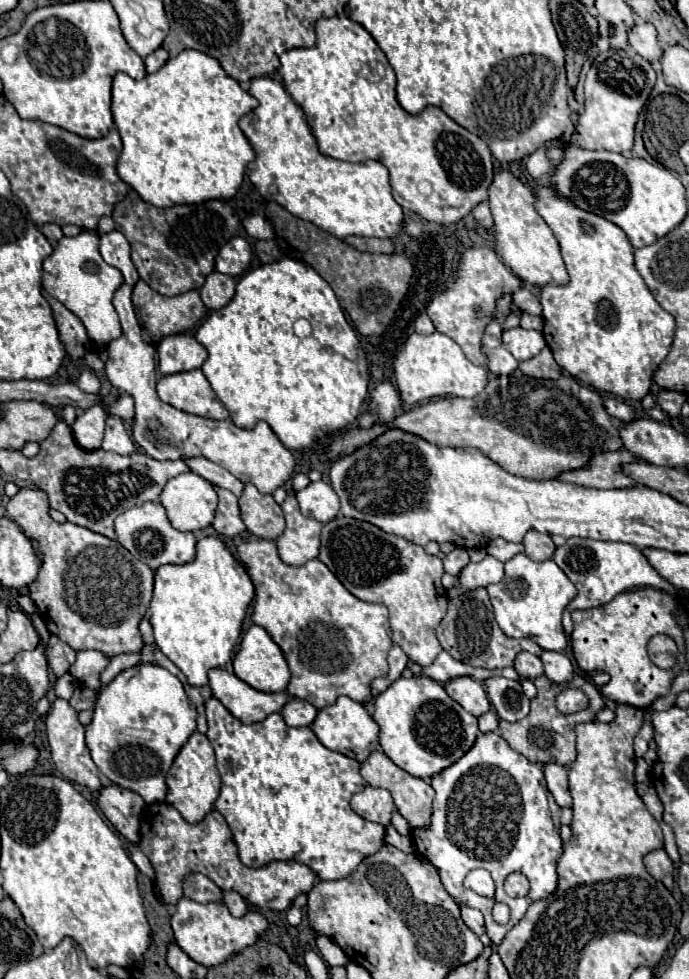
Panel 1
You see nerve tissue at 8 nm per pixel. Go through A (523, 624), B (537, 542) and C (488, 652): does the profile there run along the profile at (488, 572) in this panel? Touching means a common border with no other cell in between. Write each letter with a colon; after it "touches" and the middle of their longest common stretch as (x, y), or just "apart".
A: touches (500, 580)
B: apart
C: touches (467, 592)

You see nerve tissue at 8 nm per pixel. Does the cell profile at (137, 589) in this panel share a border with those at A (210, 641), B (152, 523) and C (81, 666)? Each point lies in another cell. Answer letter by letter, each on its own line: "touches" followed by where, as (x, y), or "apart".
A: touches (152, 592)
B: touches (135, 556)
C: touches (95, 650)

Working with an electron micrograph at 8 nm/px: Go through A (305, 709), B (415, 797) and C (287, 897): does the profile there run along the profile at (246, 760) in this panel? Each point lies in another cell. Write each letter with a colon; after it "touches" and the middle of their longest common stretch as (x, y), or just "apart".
A: touches (288, 724)
B: touches (360, 774)
C: touches (266, 864)

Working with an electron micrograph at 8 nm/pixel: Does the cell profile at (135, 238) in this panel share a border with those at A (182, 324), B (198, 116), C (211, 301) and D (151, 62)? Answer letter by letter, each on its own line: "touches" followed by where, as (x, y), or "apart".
A: touches (164, 294)
B: touches (174, 204)
C: touches (205, 278)
D: apart

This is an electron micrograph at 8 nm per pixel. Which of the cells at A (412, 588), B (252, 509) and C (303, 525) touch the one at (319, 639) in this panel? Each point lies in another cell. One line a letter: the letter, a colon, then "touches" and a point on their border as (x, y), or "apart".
A: touches (360, 598)
B: touches (263, 538)
C: touches (285, 562)

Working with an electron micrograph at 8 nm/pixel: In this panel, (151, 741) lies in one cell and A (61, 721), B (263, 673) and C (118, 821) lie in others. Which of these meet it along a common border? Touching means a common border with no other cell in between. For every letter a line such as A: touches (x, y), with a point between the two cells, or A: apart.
A: touches (91, 755)
B: apart
C: touches (129, 790)

